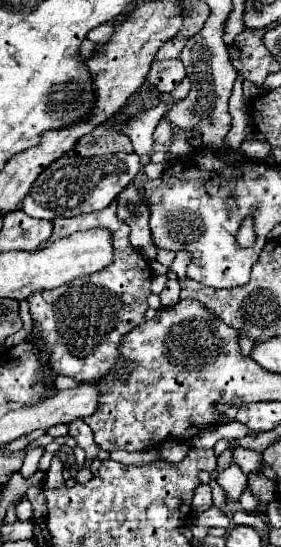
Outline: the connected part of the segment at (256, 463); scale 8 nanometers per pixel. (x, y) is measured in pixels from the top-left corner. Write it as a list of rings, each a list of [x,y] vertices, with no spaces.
[[[238,447],[232,455],[232,461],[238,463],[238,467],[248,475],[248,473],[262,473],[262,453],[256,453],[252,449],[242,449]]]

